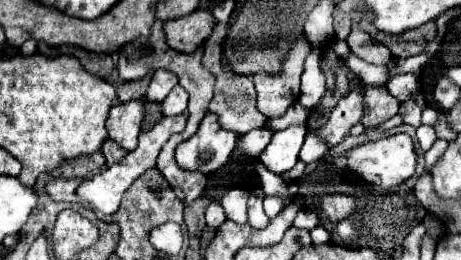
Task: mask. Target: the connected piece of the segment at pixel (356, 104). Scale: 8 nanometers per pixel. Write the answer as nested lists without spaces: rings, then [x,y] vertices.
[[[361,81],[347,97],[343,97],[337,107],[331,111],[331,117],[327,121],[327,125],[323,125],[321,129],[317,129],[317,133],[329,143],[329,147],[335,147],[337,143],[343,141],[343,137],[349,135],[349,129],[353,125],[357,125],[363,117],[363,107],[359,93],[366,87]]]

